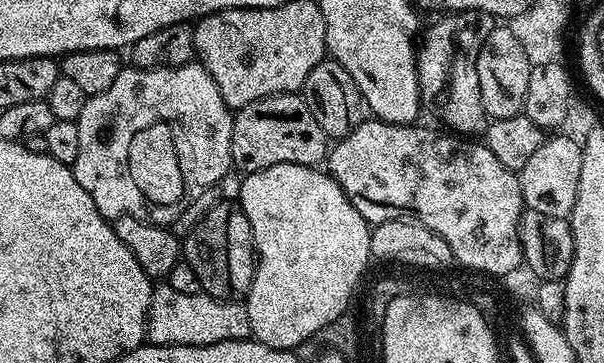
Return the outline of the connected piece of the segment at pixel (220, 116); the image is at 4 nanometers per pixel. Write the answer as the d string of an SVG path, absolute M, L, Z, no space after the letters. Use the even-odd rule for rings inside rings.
M197 60L156 69L123 67L108 91L86 98L84 111L80 111L77 120L80 151L72 168L76 183L92 195L92 203L96 203L100 215L113 219L120 215L136 217L145 214L148 205L130 181L126 167L130 138L144 125L160 124L159 117L170 117L174 109L202 109L202 127L206 127L206 135L210 135L210 127L218 127L220 121L226 121L224 117L232 112L224 103L224 95L220 95L220 87L216 87L212 75Z

